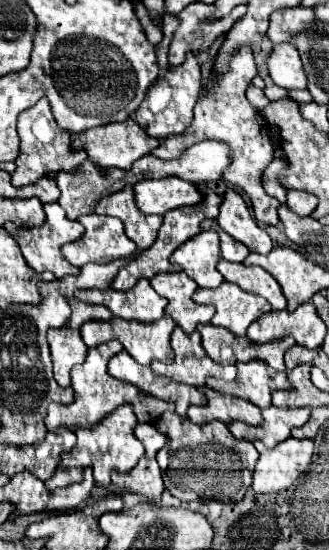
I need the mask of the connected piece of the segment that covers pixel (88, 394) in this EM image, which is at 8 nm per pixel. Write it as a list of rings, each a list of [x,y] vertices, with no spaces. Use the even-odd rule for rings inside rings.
[[[109,341],[109,343],[97,345],[97,347],[87,351],[85,363],[73,367],[73,371],[71,371],[71,387],[75,391],[75,401],[71,405],[53,405],[53,403],[49,405],[49,411],[47,411],[47,417],[45,417],[45,425],[47,425],[49,431],[57,431],[63,425],[69,427],[69,429],[75,429],[79,425],[81,427],[91,427],[91,425],[99,423],[115,407],[125,405],[125,403],[133,405],[139,423],[149,423],[149,421],[155,423],[165,411],[173,411],[173,403],[163,401],[163,399],[153,399],[153,395],[145,395],[143,391],[137,391],[137,387],[133,387],[133,383],[113,379],[107,373],[109,359],[113,355],[117,355],[119,351],[123,351],[123,347],[117,341]]]

